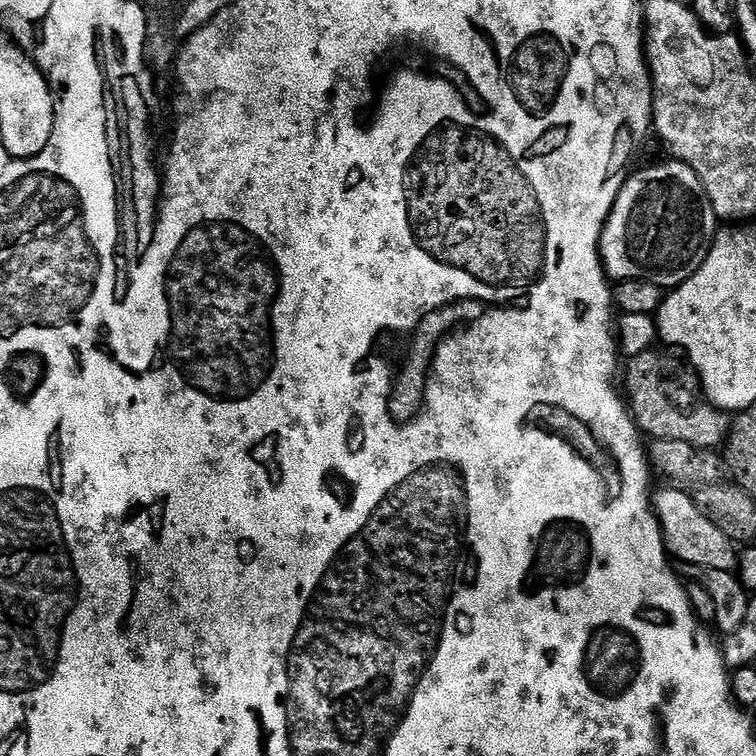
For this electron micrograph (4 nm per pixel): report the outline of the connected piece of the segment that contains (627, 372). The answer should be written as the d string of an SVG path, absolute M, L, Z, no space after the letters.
M659 350L631 357L622 368L622 388L626 393L628 411L636 427L652 440L674 438L674 442L690 442L690 446L719 449L728 439L729 413L711 404L696 369L685 361L684 364L663 356Z

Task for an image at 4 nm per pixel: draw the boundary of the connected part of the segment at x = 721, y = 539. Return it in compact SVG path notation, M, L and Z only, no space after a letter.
M660 486L651 497L652 510L660 522L660 531L664 533L664 542L669 557L675 558L681 565L693 564L706 570L733 571L738 564L738 548L731 538L722 534L714 522L696 504L689 493Z

